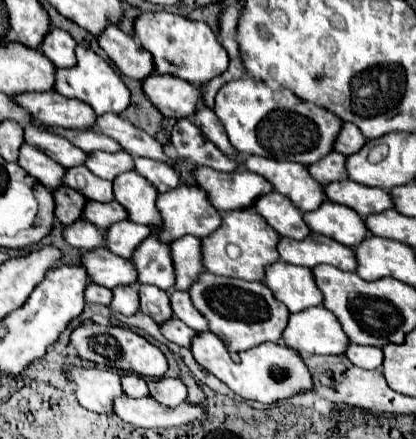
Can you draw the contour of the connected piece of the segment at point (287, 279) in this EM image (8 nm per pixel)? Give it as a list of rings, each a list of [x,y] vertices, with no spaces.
[[[279,260],[267,268],[265,284],[293,314],[323,304],[323,296],[313,280],[313,272],[305,266],[291,266]]]

